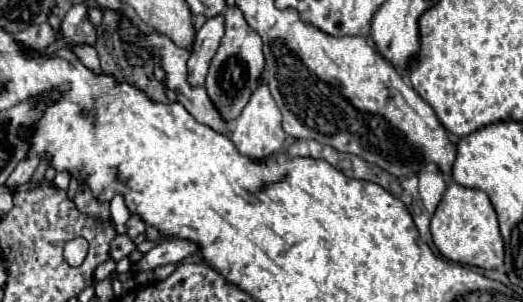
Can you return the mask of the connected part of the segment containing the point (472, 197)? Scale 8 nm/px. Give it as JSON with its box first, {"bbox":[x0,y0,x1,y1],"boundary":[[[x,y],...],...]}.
{"bbox":[430,181,504,269],"boundary":[[[452,181],[432,217],[430,231],[438,251],[454,263],[476,265],[482,269],[498,269],[504,263],[504,241],[498,229],[496,211],[488,195],[480,189],[468,189]]]}

